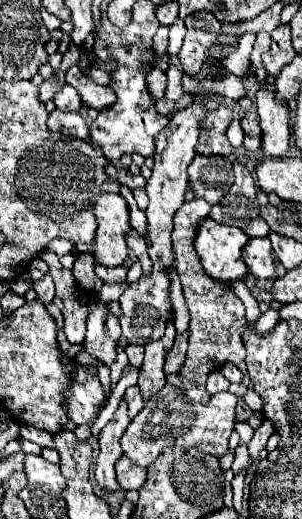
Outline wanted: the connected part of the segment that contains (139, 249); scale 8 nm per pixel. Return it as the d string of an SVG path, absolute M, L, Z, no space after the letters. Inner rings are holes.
M131 229L131 231L127 233L127 245L129 245L129 249L137 255L137 259L139 259L141 265L143 265L143 273L147 275L147 273L151 271L151 261L149 261L149 255L147 255L147 243L145 243L145 239L143 239L135 229Z

